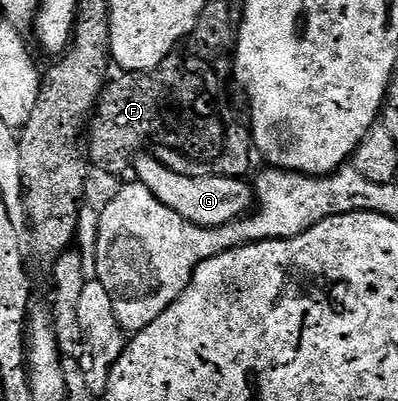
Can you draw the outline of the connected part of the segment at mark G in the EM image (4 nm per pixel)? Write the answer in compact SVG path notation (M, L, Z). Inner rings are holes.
M140 153L136 157L133 163L134 177L145 184L145 188L149 188L149 192L153 192L163 204L198 226L224 226L244 217L256 205L257 199L250 181L223 178L212 172L181 175L159 162L154 153L147 153Z

